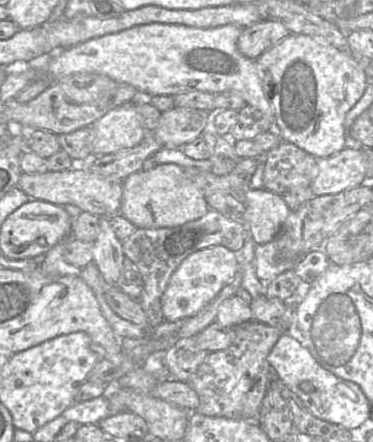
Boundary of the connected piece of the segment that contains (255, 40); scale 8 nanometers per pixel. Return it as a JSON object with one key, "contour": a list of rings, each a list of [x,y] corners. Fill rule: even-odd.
{"contour":[[[260,20],[243,28],[237,40],[237,48],[245,57],[256,60],[263,52],[282,41],[289,34],[286,26],[279,20]]]}

